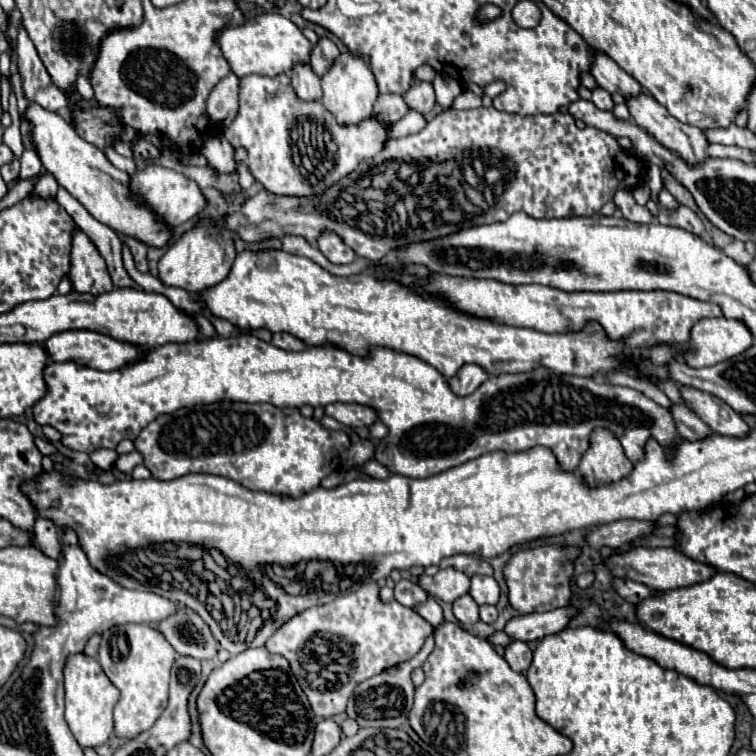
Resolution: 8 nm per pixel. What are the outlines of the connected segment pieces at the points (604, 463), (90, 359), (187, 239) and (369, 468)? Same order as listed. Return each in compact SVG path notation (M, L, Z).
M595 430L591 434L591 448L585 452L577 472L587 486L607 486L607 482L627 478L631 466L619 440L609 430Z
M67 330L67 332L59 332L53 334L49 340L43 342L45 350L49 352L49 358L53 362L83 362L89 368L97 368L97 370L115 370L125 366L127 362L137 360L139 356L139 348L133 344L125 344L125 342L117 342L105 334L99 332L91 332L91 330Z
M201 222L185 232L173 246L169 246L165 256L159 260L159 280L165 286L175 286L191 294L199 294L229 276L235 256L233 234L229 230L217 228L213 222Z
M369 460L367 464L363 464L363 466L359 466L365 474L369 474L369 476L373 476L373 478L389 478L391 476L391 472L383 466L383 464L379 464L379 462L375 462L375 460Z

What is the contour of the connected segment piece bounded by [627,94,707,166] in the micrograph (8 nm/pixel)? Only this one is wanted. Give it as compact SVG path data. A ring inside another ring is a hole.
M641 94L637 98L631 98L627 102L631 118L635 120L637 126L641 126L645 132L649 132L657 142L661 142L665 148L669 148L671 152L675 152L679 158L683 158L687 162L687 166L699 166L707 160L705 154L705 146L707 146L707 138L703 138L703 130L695 128L691 124L683 124L677 118L673 118L665 106L661 106L653 96L649 94Z

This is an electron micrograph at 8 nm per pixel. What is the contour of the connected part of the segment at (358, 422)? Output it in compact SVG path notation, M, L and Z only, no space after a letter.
M341 402L327 404L325 414L335 418L337 422L341 422L345 426L351 426L351 428L371 426L379 420L375 410L371 410L369 406L359 406L359 404L341 404Z

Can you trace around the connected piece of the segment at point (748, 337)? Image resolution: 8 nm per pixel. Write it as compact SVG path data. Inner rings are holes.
M705 318L691 330L691 350L685 354L685 362L693 368L713 366L725 362L753 344L753 334L739 320Z

